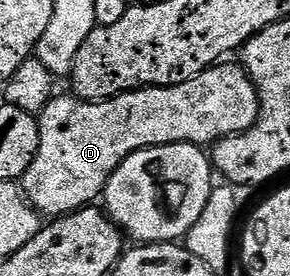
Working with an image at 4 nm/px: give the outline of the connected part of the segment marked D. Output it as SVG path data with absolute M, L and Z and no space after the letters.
M216 64L210 66L205 72L201 72L196 78L185 80L176 86L153 86L142 90L130 90L128 94L119 94L116 98L109 98L106 102L84 102L74 96L68 98L52 97L50 101L42 107L43 111L38 111L37 121L39 123L39 147L37 148L37 156L33 160L33 164L29 164L29 168L21 179L21 189L25 195L26 201L34 206L43 216L62 216L72 214L74 210L82 210L85 206L90 206L96 201L95 197L102 195L107 188L107 181L113 176L115 169L129 157L130 154L136 154L138 150L147 150L150 146L168 146L174 142L188 142L200 148L210 147L216 142L234 139L236 136L244 134L246 130L250 130L255 125L255 121L259 118L259 92L255 88L254 82L247 74L246 69L242 65L223 66L227 64Z

